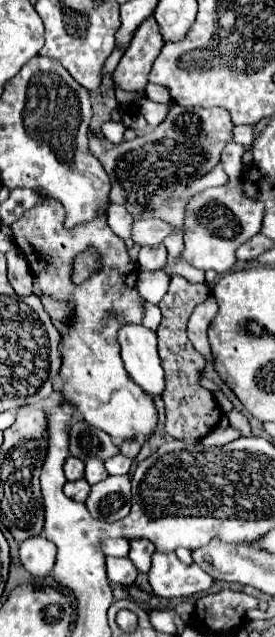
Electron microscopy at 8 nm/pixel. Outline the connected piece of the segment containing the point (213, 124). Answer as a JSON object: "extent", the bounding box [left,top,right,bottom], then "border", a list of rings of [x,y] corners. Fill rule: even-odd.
{"extent":[89,105,233,219],"border":[[[171,105],[165,121],[133,141],[113,145],[107,139],[97,139],[89,131],[89,149],[99,157],[111,177],[111,201],[123,205],[135,219],[151,217],[155,207],[165,203],[177,187],[207,175],[221,157],[223,147],[233,139],[233,121],[225,109],[199,109]]]}

